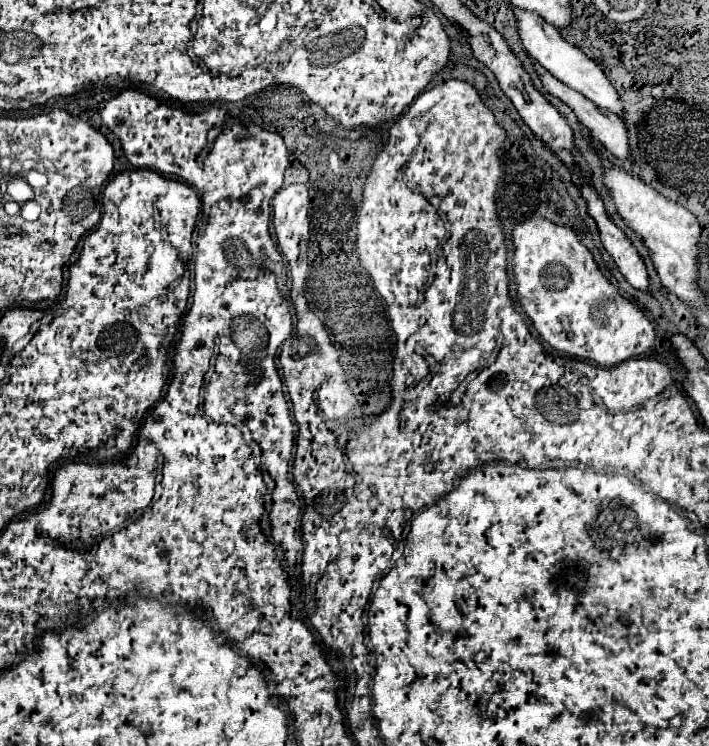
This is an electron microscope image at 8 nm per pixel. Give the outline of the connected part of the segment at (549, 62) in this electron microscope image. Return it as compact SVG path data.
M513 8L517 20L519 20L519 38L523 42L523 48L545 68L549 70L557 80L561 80L563 84L567 84L569 88L581 92L587 100L593 100L599 108L605 108L609 112L615 112L617 116L625 116L625 108L623 108L623 100L619 98L617 90L613 88L611 80L607 78L607 74L603 72L603 68L599 68L591 58L587 58L579 48L571 46L569 42L563 40L563 36L559 34L557 28L553 28L551 24L543 22L543 18L535 12L523 12L519 8Z

